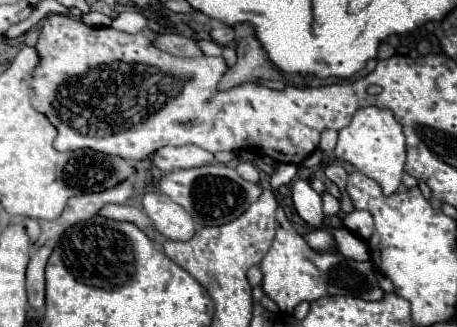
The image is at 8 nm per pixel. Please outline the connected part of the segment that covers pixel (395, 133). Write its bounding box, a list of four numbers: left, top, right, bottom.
[334,107,406,195]

